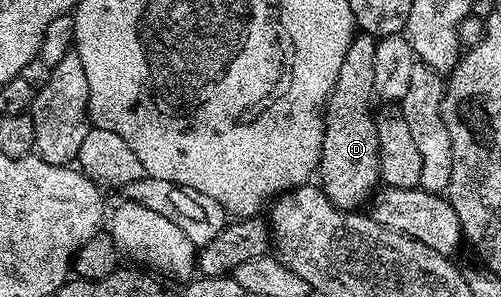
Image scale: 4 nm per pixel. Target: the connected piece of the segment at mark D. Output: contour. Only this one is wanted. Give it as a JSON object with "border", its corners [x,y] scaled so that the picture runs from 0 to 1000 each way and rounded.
{"border":[[[707,114],[693,165],[693,192],[681,199],[677,259],[649,343],[637,626],[649,646],[649,660],[685,710],[719,700],[719,684],[729,667],[731,680],[760,616],[756,448],[745,337],[750,162],[752,131],[747,121]]]}

